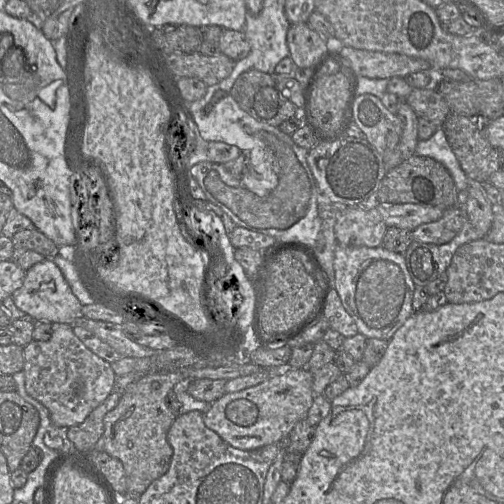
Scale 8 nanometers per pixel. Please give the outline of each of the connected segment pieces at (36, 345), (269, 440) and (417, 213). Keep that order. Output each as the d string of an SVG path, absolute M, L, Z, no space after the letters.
M53 323L52 336L47 341L32 340L23 348L25 389L49 411L50 420L56 427L71 427L81 424L113 391L115 373L111 363L103 360L73 333L70 324Z
M307 368L276 369L276 375L238 392L225 393L203 413L204 424L225 442L241 450L254 450L286 441L297 422L306 418L314 399L313 374Z
M376 203L375 208L387 227L397 227L408 231L413 231L421 224L440 219L445 209L448 209L412 203Z

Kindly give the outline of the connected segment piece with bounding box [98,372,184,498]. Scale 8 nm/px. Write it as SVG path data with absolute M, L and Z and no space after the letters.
M148 372L137 381L129 384L118 404L104 416L104 433L99 447L109 455L119 459L125 469L127 478L127 495L138 497L157 478L169 468L173 449L167 441L168 430L179 413L174 413L167 405L167 394L184 376L175 372Z

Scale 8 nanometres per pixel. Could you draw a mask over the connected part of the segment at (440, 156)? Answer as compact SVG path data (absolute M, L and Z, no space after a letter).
M438 127L429 139L419 140L415 148L415 154L431 157L446 166L457 187L458 205L464 207L468 198L469 178L462 170L442 127Z

